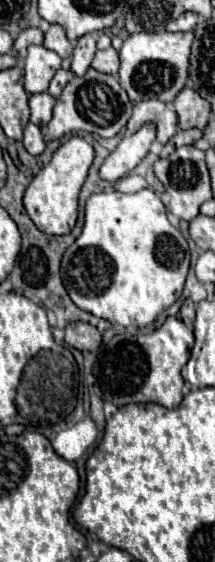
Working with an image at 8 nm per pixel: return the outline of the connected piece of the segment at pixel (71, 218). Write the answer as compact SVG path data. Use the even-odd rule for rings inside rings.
M80 136L66 140L52 156L48 166L44 166L24 192L24 208L38 230L44 234L68 234L76 224L78 214L78 194L88 176L88 168L94 160L94 148Z

